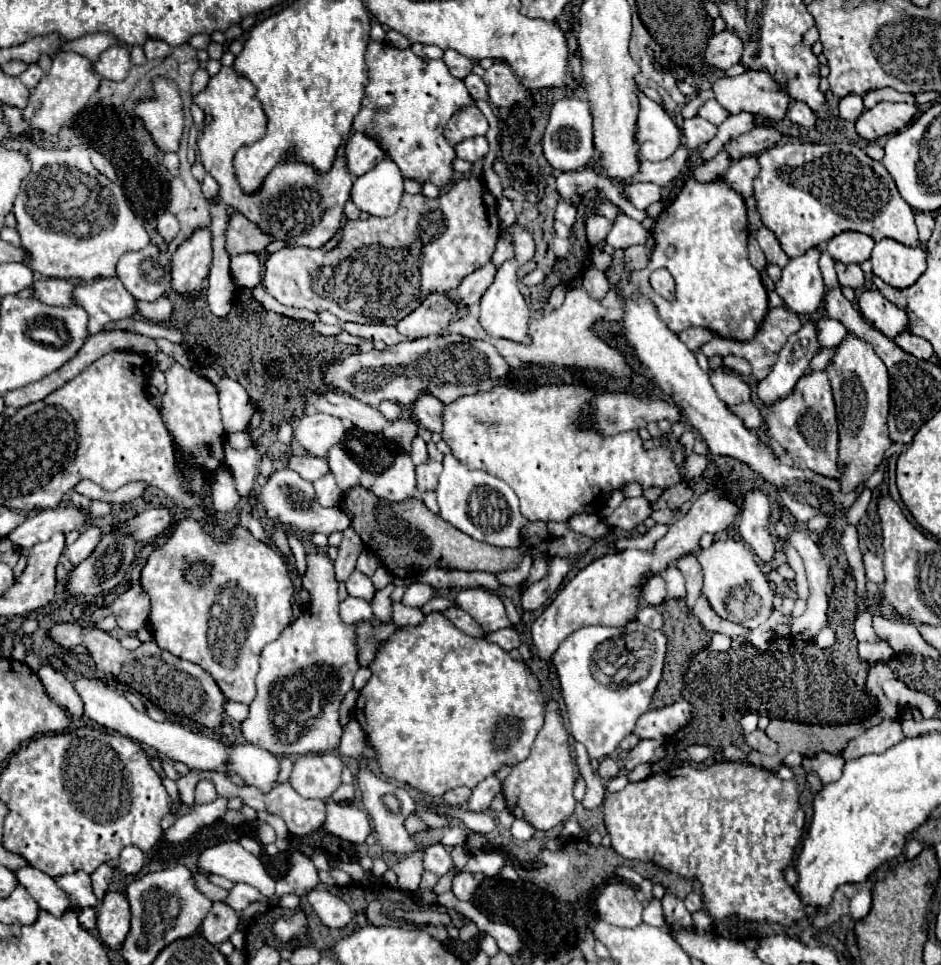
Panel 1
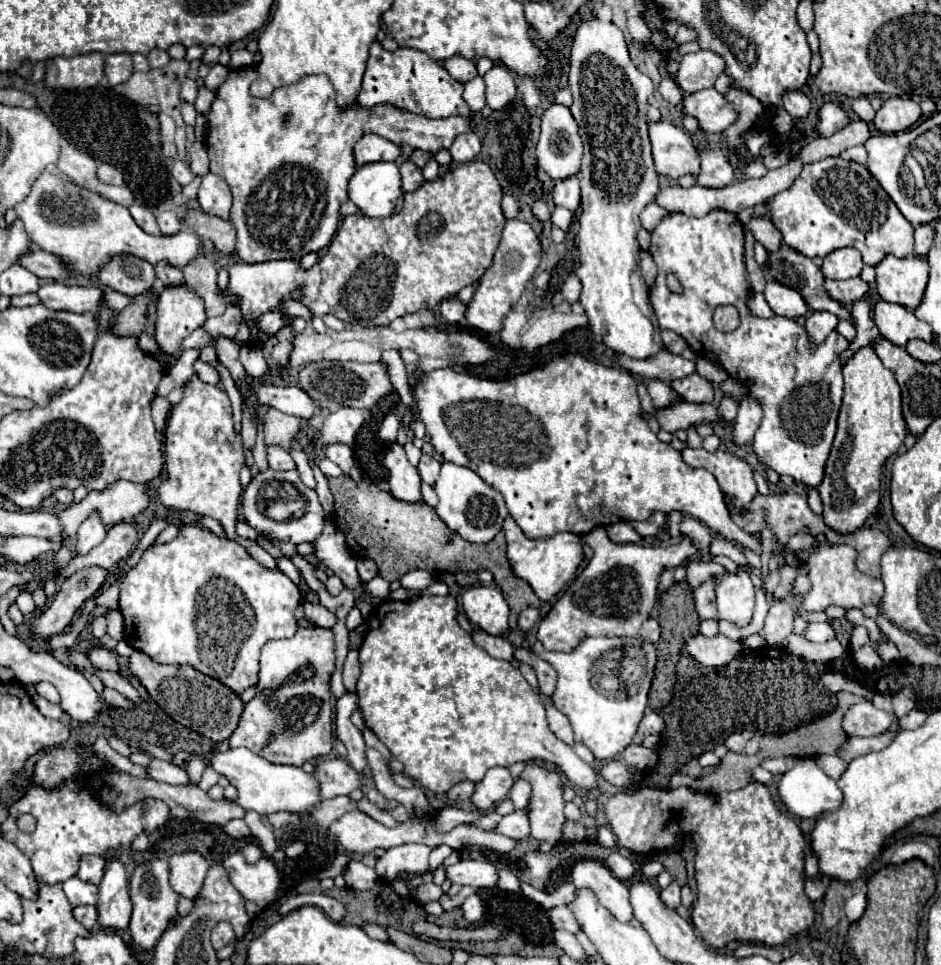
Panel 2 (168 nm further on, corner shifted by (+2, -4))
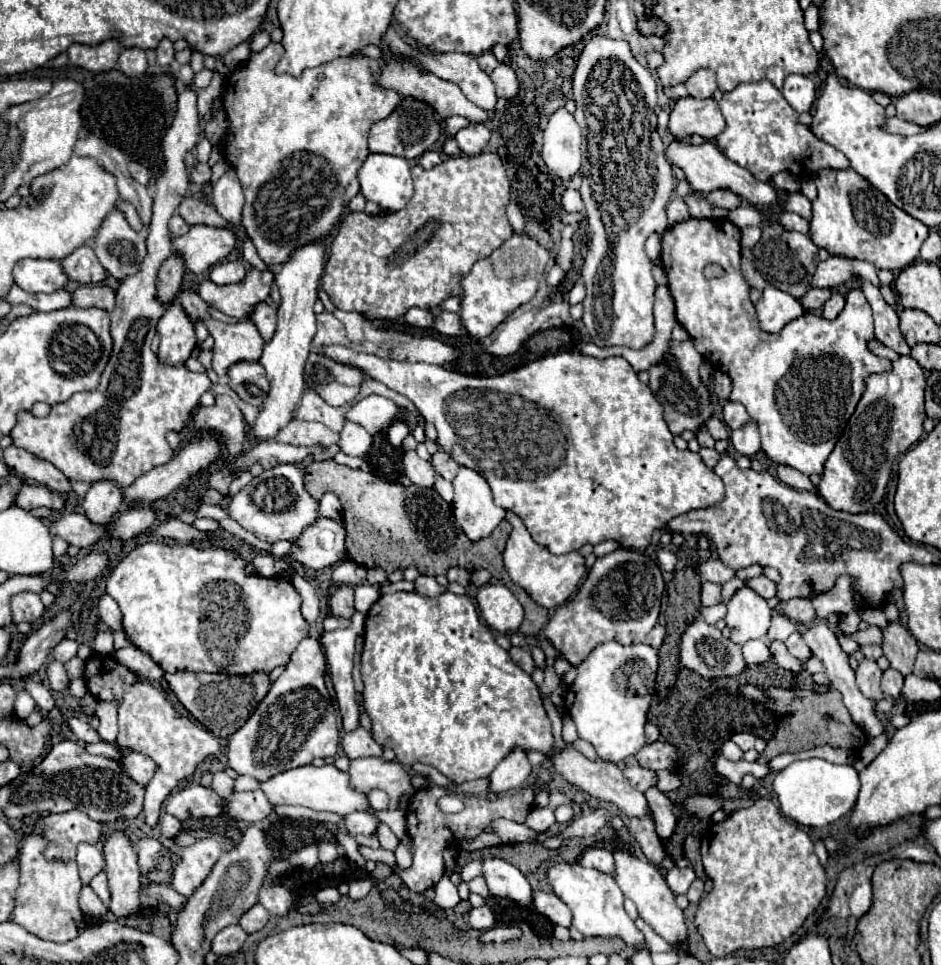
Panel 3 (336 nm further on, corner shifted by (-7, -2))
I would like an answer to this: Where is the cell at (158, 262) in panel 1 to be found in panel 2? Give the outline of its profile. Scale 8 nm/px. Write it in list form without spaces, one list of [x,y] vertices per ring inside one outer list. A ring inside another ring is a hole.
[[[113,256],[101,266],[97,276],[105,286],[127,296],[147,292],[157,282],[153,264],[135,256]]]

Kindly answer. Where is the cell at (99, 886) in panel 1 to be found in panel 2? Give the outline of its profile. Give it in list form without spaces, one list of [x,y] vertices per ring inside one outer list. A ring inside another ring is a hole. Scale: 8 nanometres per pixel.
[[[85,854],[79,858],[79,872],[77,878],[85,880],[85,882],[93,882],[99,884],[101,876],[105,870],[105,860],[101,856],[93,856],[93,854]]]

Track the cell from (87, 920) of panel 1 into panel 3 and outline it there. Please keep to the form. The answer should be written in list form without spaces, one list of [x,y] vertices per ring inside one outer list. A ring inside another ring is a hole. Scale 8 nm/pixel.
[[[84,886],[80,892],[80,910],[84,912],[84,916],[94,918],[94,920],[108,914],[108,908],[102,904],[102,900],[88,886]]]

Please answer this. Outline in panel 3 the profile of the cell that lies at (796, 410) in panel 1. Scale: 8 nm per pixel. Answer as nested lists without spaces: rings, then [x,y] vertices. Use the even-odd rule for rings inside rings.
[[[688,218],[670,226],[662,236],[662,268],[668,276],[668,288],[672,292],[676,304],[676,320],[690,334],[696,350],[726,372],[732,380],[732,394],[728,400],[740,402],[746,406],[750,418],[758,422],[762,436],[762,450],[766,456],[790,468],[800,470],[802,474],[822,474],[824,462],[834,450],[840,434],[844,432],[862,392],[864,392],[864,376],[872,372],[890,370],[890,360],[874,356],[866,342],[874,338],[872,310],[862,290],[850,290],[846,294],[846,306],[836,320],[824,320],[816,314],[804,314],[794,322],[788,322],[782,332],[766,334],[758,326],[758,316],[754,312],[754,304],[748,298],[750,286],[740,272],[740,248],[742,232],[728,218]],[[708,264],[718,264],[724,274],[714,280],[704,278],[704,268]]]

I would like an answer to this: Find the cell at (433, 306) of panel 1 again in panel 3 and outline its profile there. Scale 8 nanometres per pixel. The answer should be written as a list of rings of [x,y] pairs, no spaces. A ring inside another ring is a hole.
[[[410,308],[404,316],[404,320],[412,326],[418,326],[418,328],[430,328],[434,324],[434,316],[430,310],[426,308]]]

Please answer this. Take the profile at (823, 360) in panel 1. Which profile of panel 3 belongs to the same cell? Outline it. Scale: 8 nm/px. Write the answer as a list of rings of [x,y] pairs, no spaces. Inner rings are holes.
[[[860,280],[860,282],[862,282],[862,292],[864,292],[864,296],[870,302],[872,312],[874,312],[874,334],[876,334],[876,338],[884,346],[892,348],[894,352],[898,352],[902,356],[908,354],[910,352],[910,346],[906,344],[906,340],[902,338],[902,334],[898,330],[898,314],[882,298],[880,290],[874,284],[864,282],[864,280]]]

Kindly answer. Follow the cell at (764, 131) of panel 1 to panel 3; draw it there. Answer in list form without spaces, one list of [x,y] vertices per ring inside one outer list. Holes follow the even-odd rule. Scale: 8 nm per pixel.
[[[712,190],[708,196],[718,208],[726,208],[726,210],[734,210],[742,204],[742,198],[738,198],[738,194],[734,194],[732,190]]]

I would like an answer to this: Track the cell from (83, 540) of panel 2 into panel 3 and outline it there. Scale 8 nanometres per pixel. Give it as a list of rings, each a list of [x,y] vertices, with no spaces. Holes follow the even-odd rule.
[[[100,480],[100,482],[92,484],[82,506],[84,506],[86,518],[90,522],[106,526],[120,512],[120,504],[122,504],[120,486],[110,480]]]

